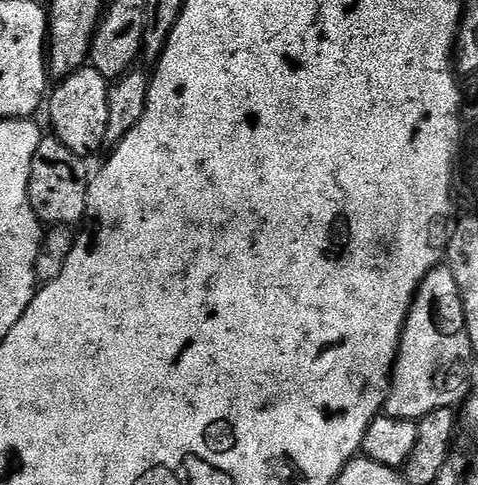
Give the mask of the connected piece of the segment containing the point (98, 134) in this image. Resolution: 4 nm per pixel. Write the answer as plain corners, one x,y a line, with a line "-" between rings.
83,67
61,78
55,85
58,86
55,87
54,94
52,94
52,89
48,97
48,105
50,101
50,125
54,128
51,129
53,136
57,137
60,143
64,143
64,147
68,147
68,151
72,151
77,157
90,159
93,153
100,152
106,145
105,131
108,122
108,95
110,89
108,79
104,75
100,75
100,71
96,71
93,67

